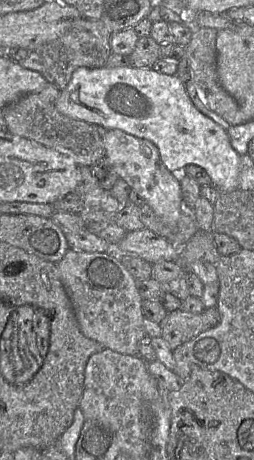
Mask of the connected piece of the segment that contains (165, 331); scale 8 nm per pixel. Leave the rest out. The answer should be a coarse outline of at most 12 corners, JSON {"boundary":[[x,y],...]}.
{"boundary":[[217,307],[169,312],[161,337],[175,350],[215,327]]}

